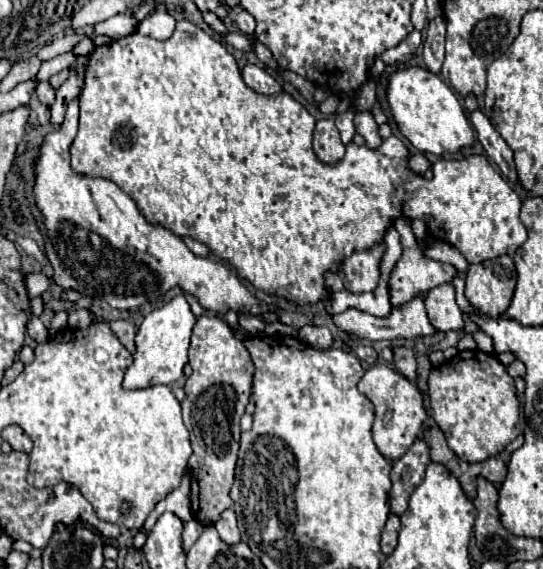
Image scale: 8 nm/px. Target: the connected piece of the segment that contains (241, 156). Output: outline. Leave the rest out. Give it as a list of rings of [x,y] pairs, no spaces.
[[[180,20],[176,24],[174,34],[160,42],[148,36],[142,36],[138,32],[120,38],[116,42],[104,44],[94,48],[94,52],[88,56],[88,68],[86,68],[86,84],[80,94],[80,126],[78,136],[74,138],[70,146],[70,164],[76,174],[92,176],[92,178],[106,178],[120,186],[130,198],[138,204],[142,216],[150,224],[160,224],[168,228],[170,232],[178,236],[190,236],[204,242],[210,252],[214,252],[218,258],[228,260],[242,278],[246,278],[254,288],[276,294],[286,298],[294,304],[316,304],[318,300],[328,298],[328,290],[324,286],[324,274],[326,272],[338,272],[340,262],[348,258],[354,250],[366,250],[374,244],[378,244],[386,230],[392,226],[392,222],[400,216],[412,216],[412,218],[424,218],[428,222],[428,234],[432,234],[440,242],[448,242],[454,248],[458,248],[470,264],[480,264],[490,258],[498,258],[502,254],[514,256],[514,252],[526,242],[526,228],[520,222],[520,198],[510,188],[510,184],[490,166],[486,156],[472,154],[462,160],[446,160],[440,158],[436,162],[436,174],[432,180],[424,180],[422,176],[414,174],[408,168],[408,150],[406,146],[396,138],[386,138],[386,144],[382,144],[376,152],[366,146],[356,146],[354,142],[346,144],[346,154],[336,164],[322,164],[314,150],[312,150],[312,132],[314,132],[316,118],[300,104],[296,102],[288,92],[278,92],[276,96],[258,94],[252,88],[248,88],[242,80],[242,74],[238,70],[236,60],[232,54],[212,36],[208,36],[204,30],[196,28],[188,20]]]

